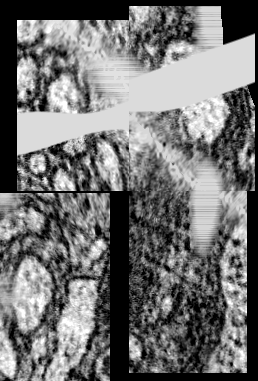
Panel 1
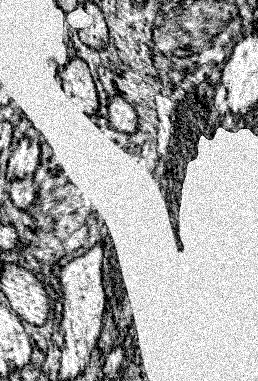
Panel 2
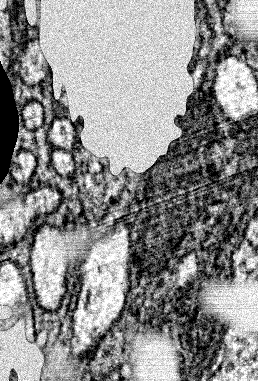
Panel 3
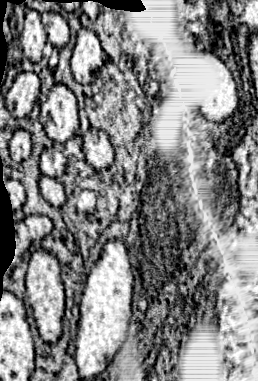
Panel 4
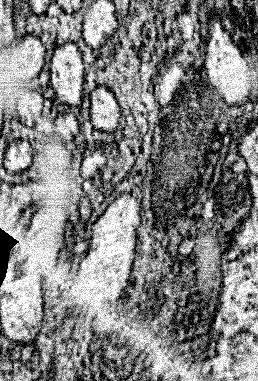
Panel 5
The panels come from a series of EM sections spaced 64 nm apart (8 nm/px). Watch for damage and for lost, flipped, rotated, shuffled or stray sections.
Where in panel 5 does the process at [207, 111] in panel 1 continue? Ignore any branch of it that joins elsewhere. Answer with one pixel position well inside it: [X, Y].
[228, 72]

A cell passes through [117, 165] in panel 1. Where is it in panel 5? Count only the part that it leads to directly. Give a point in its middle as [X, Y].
[105, 110]

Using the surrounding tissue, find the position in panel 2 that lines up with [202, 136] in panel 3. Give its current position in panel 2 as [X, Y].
[208, 120]

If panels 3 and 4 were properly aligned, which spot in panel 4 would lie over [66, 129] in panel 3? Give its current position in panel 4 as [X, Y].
[56, 162]

